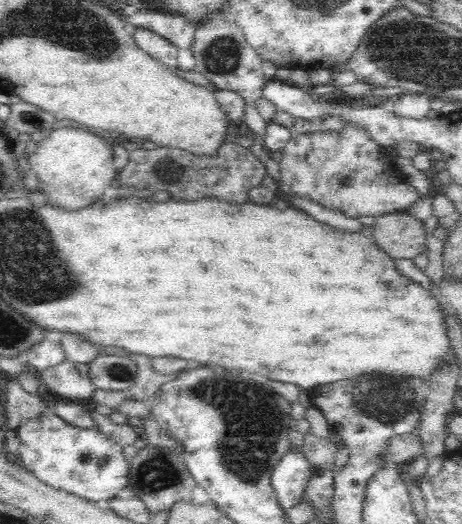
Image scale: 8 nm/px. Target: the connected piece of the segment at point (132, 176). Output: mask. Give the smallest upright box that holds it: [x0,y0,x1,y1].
[118,143,266,203]

